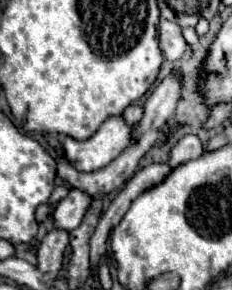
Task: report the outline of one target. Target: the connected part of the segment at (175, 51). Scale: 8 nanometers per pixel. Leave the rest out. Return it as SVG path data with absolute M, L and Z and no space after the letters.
M161 21L159 25L159 39L161 39L161 53L167 61L177 61L185 53L185 39L181 35L181 27L173 21Z

